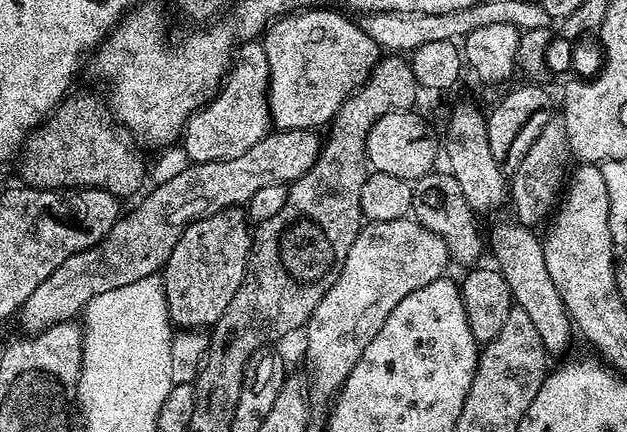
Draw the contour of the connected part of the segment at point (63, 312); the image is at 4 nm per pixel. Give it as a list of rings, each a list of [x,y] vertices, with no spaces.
[[[285,128],[268,132],[257,146],[249,146],[241,158],[188,163],[188,168],[157,185],[128,216],[127,213],[120,215],[113,230],[109,230],[101,242],[65,258],[65,262],[61,262],[61,266],[57,266],[57,270],[53,270],[33,294],[29,294],[17,313],[17,321],[23,330],[42,330],[61,324],[78,317],[97,294],[162,273],[169,262],[169,254],[173,254],[173,246],[177,246],[181,234],[190,224],[226,208],[246,205],[247,200],[265,186],[290,185],[300,180],[314,166],[320,147],[318,131]]]

